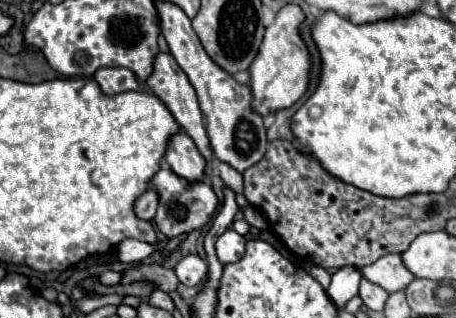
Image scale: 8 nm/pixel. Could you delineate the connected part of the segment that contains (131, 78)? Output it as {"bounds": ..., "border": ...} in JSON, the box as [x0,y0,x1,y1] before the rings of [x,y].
{"bounds":[93,68,139,96],"border":[[[99,68],[93,78],[105,96],[139,90],[139,82],[129,68]]]}

